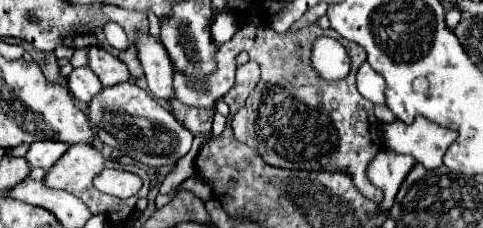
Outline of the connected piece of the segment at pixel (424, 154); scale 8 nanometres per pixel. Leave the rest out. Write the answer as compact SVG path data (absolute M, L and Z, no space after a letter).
M417 117L411 125L405 125L401 121L381 123L379 129L385 147L393 149L395 153L415 157L415 161L419 161L427 169L441 167L445 151L457 139L455 131L437 127L423 117Z

